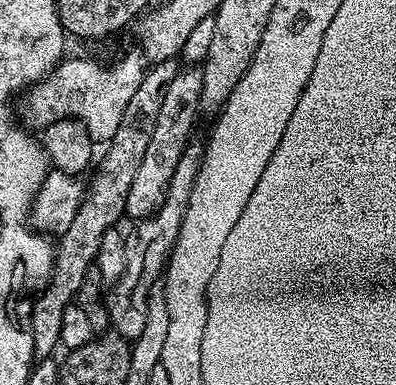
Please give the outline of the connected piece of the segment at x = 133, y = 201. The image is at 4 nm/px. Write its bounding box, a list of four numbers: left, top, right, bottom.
[126,67,202,219]

